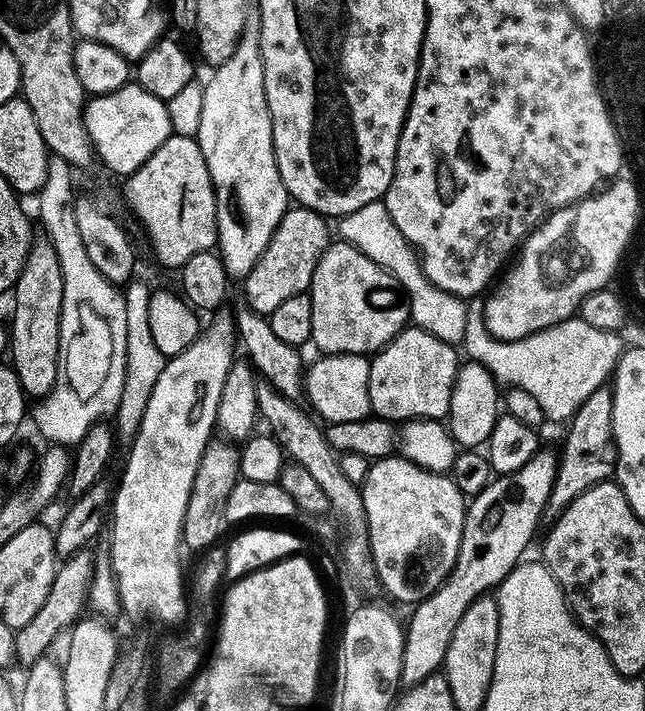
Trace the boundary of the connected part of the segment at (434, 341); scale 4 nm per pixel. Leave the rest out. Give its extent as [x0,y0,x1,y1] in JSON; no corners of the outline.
[369,326,458,421]

